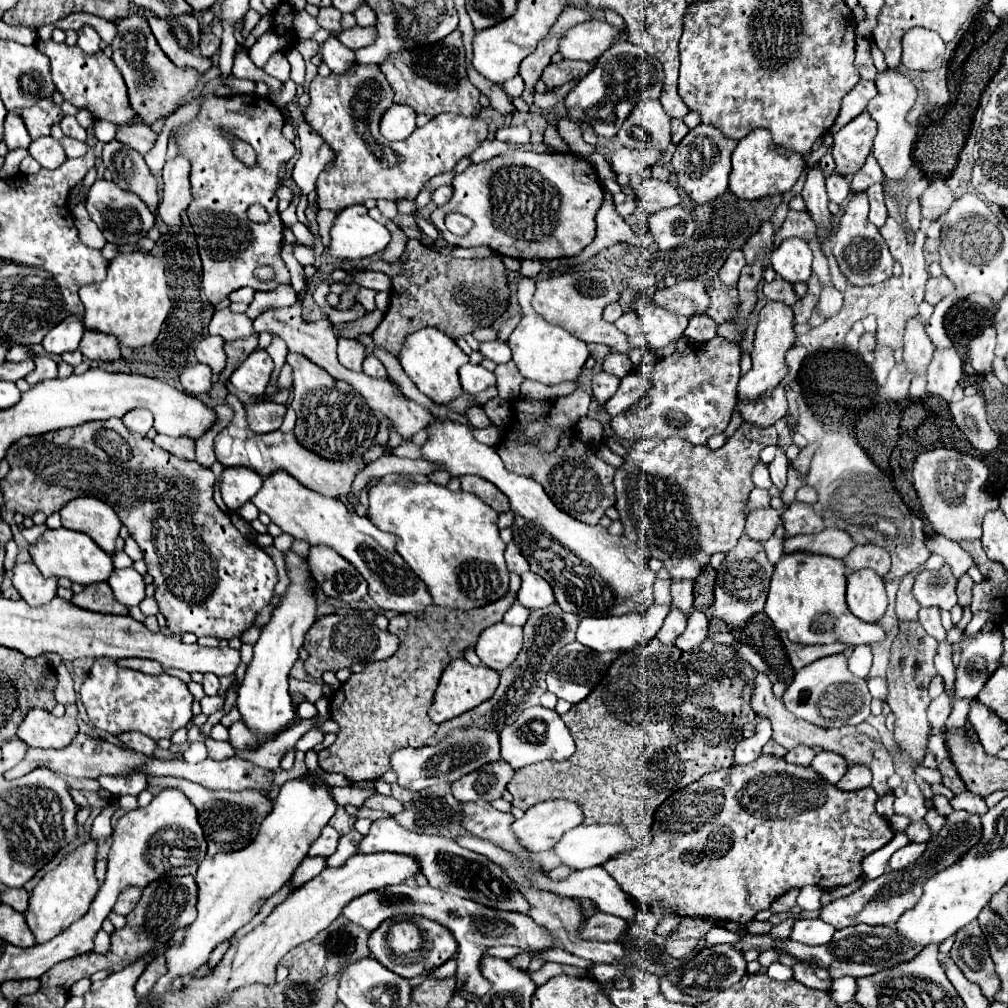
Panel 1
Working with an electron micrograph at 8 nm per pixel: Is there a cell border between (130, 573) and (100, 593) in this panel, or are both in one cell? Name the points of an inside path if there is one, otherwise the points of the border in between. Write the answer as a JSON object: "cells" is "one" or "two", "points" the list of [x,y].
{"cells":"two","points":[[107,581],[110,585],[111,591],[114,593],[114,596],[116,597],[116,600],[120,602],[120,604],[124,604],[124,606],[129,607]]}

